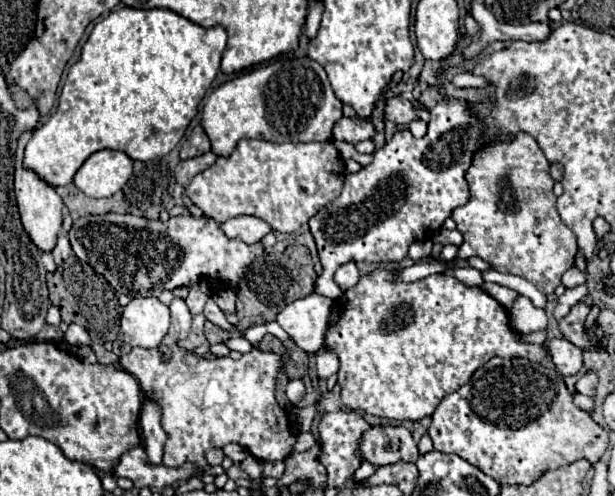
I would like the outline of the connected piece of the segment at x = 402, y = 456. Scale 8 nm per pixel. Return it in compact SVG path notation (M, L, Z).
M371 426L359 440L359 456L375 466L415 462L419 458L411 430L405 426Z

